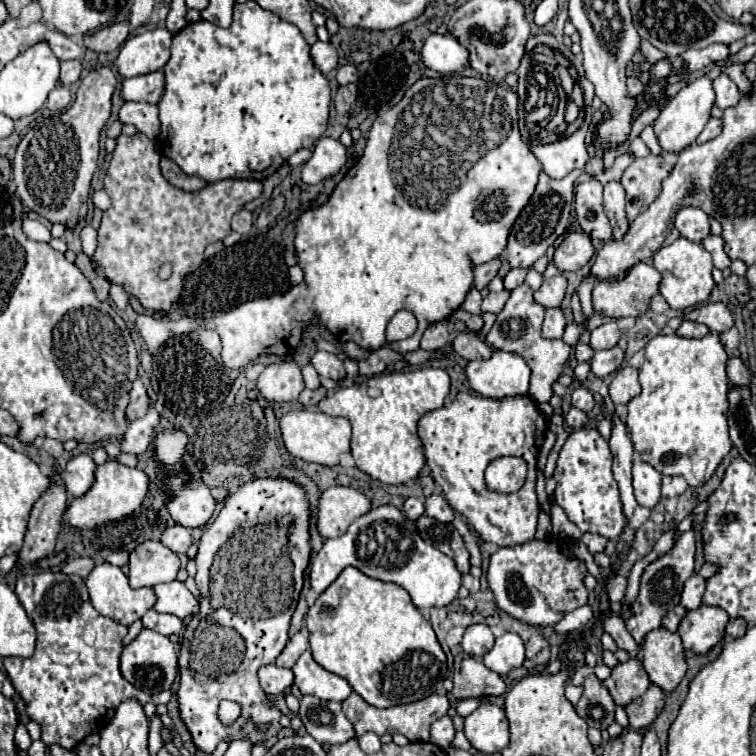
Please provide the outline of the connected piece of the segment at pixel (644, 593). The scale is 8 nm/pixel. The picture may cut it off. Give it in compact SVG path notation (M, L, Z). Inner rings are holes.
M688 530L676 540L676 544L672 546L672 550L668 554L658 556L654 562L650 562L644 568L642 578L640 578L640 592L638 592L638 598L632 606L634 616L630 616L630 620L626 620L626 628L638 644L644 640L646 632L650 632L654 628L660 628L662 618L680 604L682 586L694 574L694 546L696 546L694 530Z

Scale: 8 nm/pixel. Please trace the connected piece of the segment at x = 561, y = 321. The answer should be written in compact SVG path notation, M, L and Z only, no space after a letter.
M548 308L544 324L542 324L542 336L546 336L548 340L562 338L564 328L566 328L566 318L564 318L562 310L560 308Z

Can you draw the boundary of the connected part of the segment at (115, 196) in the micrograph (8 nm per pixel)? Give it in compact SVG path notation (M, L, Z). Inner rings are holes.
M120 134L116 138L116 150L112 154L106 178L104 178L104 190L110 196L112 204L108 210L104 210L102 224L98 228L98 248L94 254L96 264L102 268L102 276L106 276L110 282L116 282L124 286L124 290L140 300L144 308L150 310L164 310L170 312L174 300L182 292L182 280L186 274L194 272L202 260L204 260L204 248L210 242L224 240L232 228L230 220L232 216L250 200L258 198L262 192L260 180L222 180L208 184L202 188L202 192L182 192L180 188L174 188L166 178L160 174L158 166L160 154L156 150L156 144L138 134L134 138ZM170 262L172 264L172 276L168 280L158 278L158 268Z

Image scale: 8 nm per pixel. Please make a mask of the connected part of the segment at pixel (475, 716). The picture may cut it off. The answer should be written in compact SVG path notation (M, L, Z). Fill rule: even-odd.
M484 702L464 720L464 734L480 754L502 752L510 744L508 720L502 708Z

